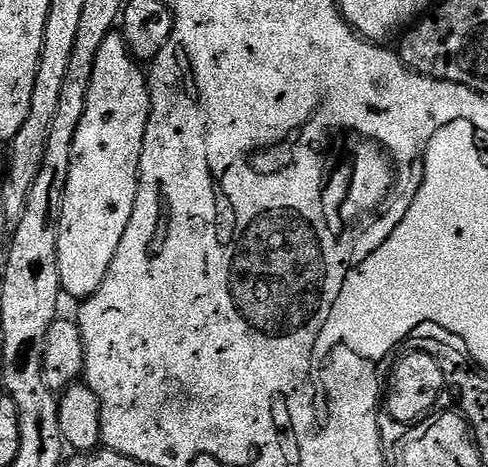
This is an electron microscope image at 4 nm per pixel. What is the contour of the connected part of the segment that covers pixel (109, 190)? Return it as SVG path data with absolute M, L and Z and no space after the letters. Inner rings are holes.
M112 32L97 48L97 60L93 64L93 76L89 80L89 96L85 100L85 116L81 116L81 125L77 127L77 136L73 136L73 164L69 164L69 184L65 184L65 204L61 208L59 235L57 236L57 272L61 272L62 293L76 300L93 296L97 288L101 288L101 280L105 280L105 272L109 272L109 264L113 264L113 256L117 252L117 244L121 244L121 236L125 236L125 228L129 228L129 220L133 216L133 204L137 200L139 187L139 161L145 140L145 128L151 111L151 88L144 67L136 62L127 48L122 33Z

